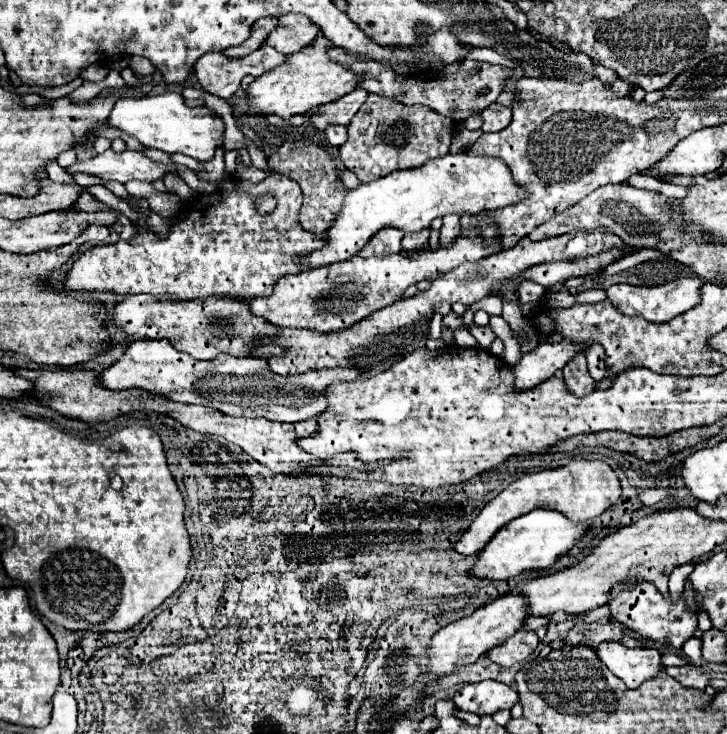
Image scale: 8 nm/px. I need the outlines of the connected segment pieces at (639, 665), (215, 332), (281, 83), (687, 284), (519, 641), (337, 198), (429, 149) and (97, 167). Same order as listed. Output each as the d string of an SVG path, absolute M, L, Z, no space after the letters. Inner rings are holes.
M600 643L596 655L616 677L626 683L626 687L632 689L640 687L662 669L660 651L654 647L630 649L622 643Z
M126 295L120 303L114 307L114 327L124 331L126 335L134 339L168 339L176 349L198 357L198 359L212 359L220 353L228 353L234 357L250 357L248 341L252 337L266 337L276 333L276 325L268 325L266 321L260 321L260 317L252 317L240 301L232 301L232 297L202 297L194 301L156 301L156 297L136 297Z
M320 35L312 45L304 47L300 53L290 55L284 65L256 77L246 91L248 109L258 115L278 115L282 119L290 119L296 113L302 115L316 105L336 101L344 93L350 93L356 87L358 77L350 69L330 61L326 55L328 47L332 47L332 43L328 43L326 37Z
M678 279L678 281L668 281L664 285L658 285L658 287L638 287L638 285L620 283L620 285L608 287L606 295L608 295L610 303L628 317L638 315L652 323L666 323L666 321L674 319L676 315L692 309L698 303L702 283L704 283L702 279Z
M520 629L506 643L502 643L500 647L490 649L488 657L498 665L510 667L510 665L514 665L518 661L524 661L538 647L538 643L540 643L540 639L538 639L538 635L534 631Z
M286 141L282 147L278 147L278 151L274 155L268 157L268 167L270 167L270 171L284 173L286 177L294 179L300 185L300 189L304 193L304 205L298 215L300 225L302 225L302 229L306 229L314 235L322 235L324 229L328 229L328 225L332 223L332 217L336 217L336 209L340 209L340 203L342 203L342 193L340 193L340 189L336 189L338 171L336 171L332 157L316 143Z
M370 93L348 125L348 141L338 155L346 169L356 173L362 183L380 179L398 169L416 169L448 153L454 121L424 105L404 105L390 97Z
M112 149L104 151L102 155L96 155L88 161L76 161L70 167L66 167L68 173L90 173L100 179L114 179L120 183L128 183L130 179L138 181L154 181L162 179L164 173L172 171L162 163L150 161L144 153L140 151L124 151L116 153Z

